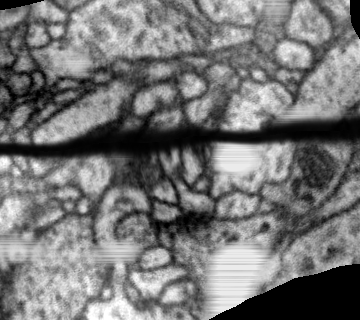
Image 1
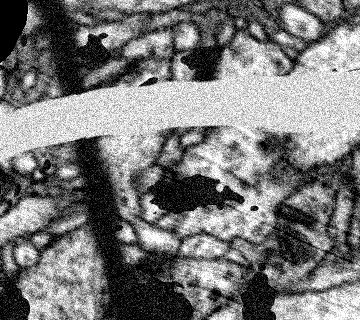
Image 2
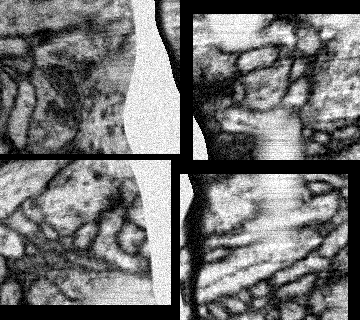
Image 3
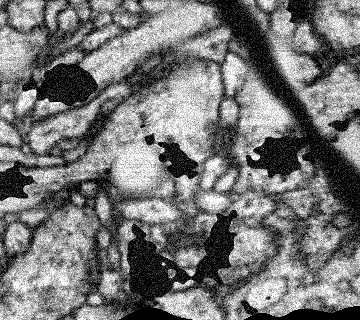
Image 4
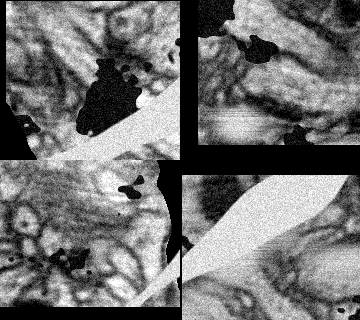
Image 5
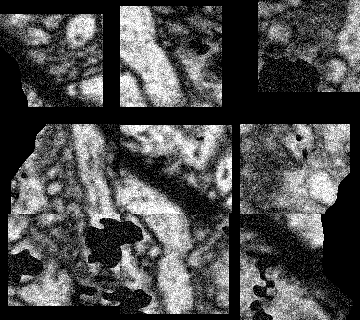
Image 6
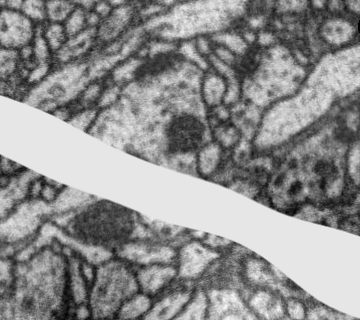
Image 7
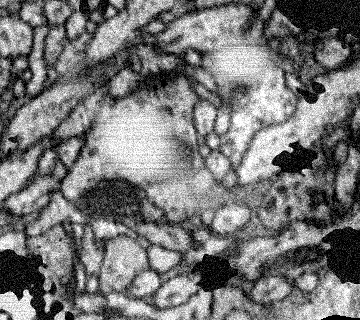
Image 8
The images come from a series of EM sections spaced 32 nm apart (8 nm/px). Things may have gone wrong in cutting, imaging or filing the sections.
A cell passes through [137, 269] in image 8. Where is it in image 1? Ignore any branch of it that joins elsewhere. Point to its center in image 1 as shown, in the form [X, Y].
[137, 231]

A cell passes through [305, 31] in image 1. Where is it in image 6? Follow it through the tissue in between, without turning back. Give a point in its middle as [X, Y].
[53, 21]

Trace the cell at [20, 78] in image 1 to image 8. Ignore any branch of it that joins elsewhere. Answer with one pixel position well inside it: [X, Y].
[56, 43]

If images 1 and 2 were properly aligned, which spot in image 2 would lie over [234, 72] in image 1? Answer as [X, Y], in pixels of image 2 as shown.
[230, 20]

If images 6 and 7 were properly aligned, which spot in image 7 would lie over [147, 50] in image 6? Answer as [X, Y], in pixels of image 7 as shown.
[323, 95]

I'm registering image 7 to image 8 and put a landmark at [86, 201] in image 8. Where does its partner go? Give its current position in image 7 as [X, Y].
[76, 226]

